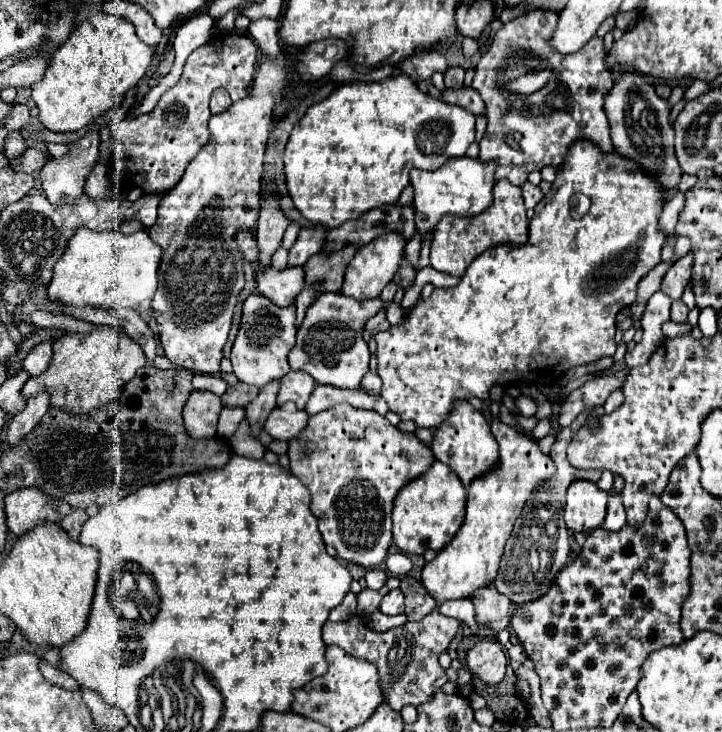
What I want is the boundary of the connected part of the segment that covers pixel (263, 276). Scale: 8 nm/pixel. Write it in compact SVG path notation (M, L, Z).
M266 269L264 273L256 273L258 293L270 299L278 307L290 307L298 293L304 289L304 271L302 269Z

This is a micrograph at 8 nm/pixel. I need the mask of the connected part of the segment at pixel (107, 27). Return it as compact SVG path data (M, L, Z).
M98 13L82 21L50 57L44 79L32 85L40 123L58 133L78 131L90 125L104 111L122 105L128 89L146 75L152 55L154 51L138 41L130 21L108 13Z

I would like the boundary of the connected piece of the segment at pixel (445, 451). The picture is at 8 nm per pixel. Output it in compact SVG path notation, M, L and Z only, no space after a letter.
M458 401L454 405L454 413L434 431L432 441L432 453L438 461L450 465L454 473L460 477L462 485L470 485L476 477L492 471L498 465L498 443L496 437L490 431L488 421L482 413L474 411L474 407L468 401Z

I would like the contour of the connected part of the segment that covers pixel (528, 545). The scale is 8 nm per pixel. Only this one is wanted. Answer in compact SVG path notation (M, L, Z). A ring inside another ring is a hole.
M560 429L558 431L556 443L552 445L552 449L548 453L550 459L556 463L556 473L550 479L546 479L542 485L538 485L536 491L526 501L526 505L522 509L522 517L516 519L514 531L512 531L508 543L506 543L506 549L504 549L502 561L500 561L500 569L498 569L498 577L496 577L494 585L496 585L498 593L510 597L510 601L516 603L516 605L536 601L538 597L548 593L554 579L558 577L558 573L562 571L562 567L568 561L568 555L570 555L568 529L562 521L566 489L570 487L570 483L574 483L578 479L586 479L586 481L596 483L602 475L600 471L574 469L568 463L566 449L568 449L570 439L572 439L570 429Z

